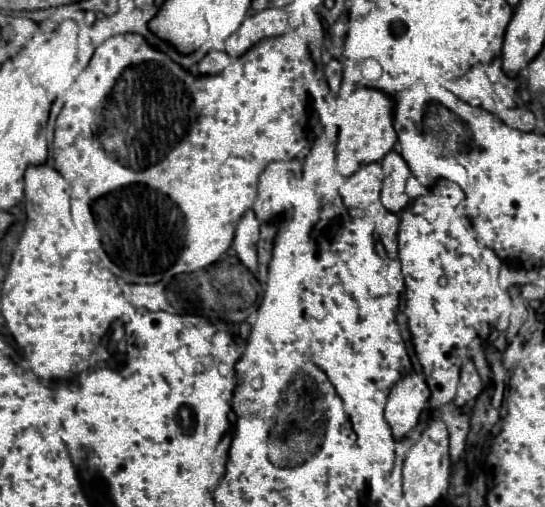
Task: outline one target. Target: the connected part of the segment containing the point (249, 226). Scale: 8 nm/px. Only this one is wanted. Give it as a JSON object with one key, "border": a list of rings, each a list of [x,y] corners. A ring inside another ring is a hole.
{"border":[[[248,210],[242,220],[236,224],[236,236],[234,236],[234,248],[238,252],[238,258],[250,268],[256,268],[256,242],[258,242],[258,226],[260,220],[252,210]]]}

